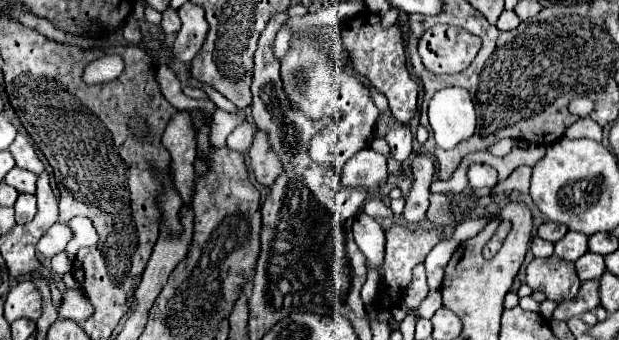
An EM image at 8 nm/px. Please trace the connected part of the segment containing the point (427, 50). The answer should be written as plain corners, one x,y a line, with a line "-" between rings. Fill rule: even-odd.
430,27
418,43
424,65
436,75
454,75
464,71
480,51
482,41
460,27

